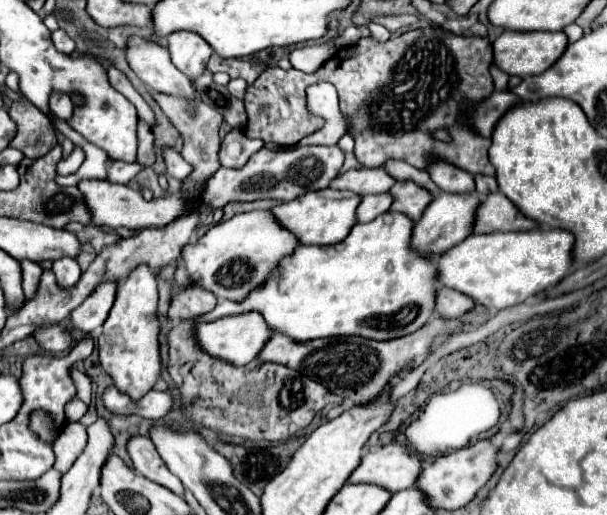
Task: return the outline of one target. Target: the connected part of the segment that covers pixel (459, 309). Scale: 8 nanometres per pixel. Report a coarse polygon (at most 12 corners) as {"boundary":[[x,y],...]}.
{"boundary":[[437,289],[435,315],[465,317],[475,301],[463,293]]}

